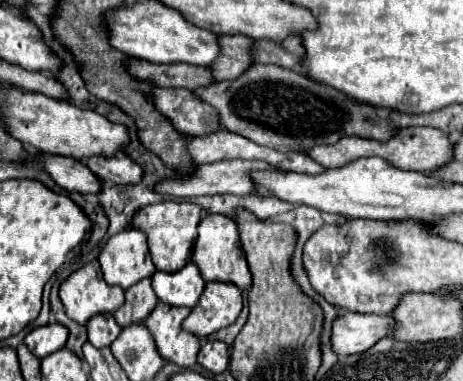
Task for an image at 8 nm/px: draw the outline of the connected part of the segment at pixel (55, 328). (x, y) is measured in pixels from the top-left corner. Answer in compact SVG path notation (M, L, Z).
M52 322L52 324L40 326L40 328L34 328L32 332L28 332L24 338L24 344L28 346L28 350L32 354L36 354L38 358L44 358L44 356L64 348L66 338L68 338L68 328L58 322Z

